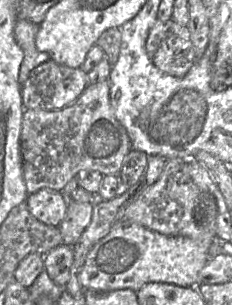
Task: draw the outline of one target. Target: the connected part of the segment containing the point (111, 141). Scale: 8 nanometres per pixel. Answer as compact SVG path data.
M108 80L87 86L75 102L62 109L25 108L20 147L23 178L28 194L42 188L62 191L81 170L117 175L125 157L132 150L126 129L114 115Z

